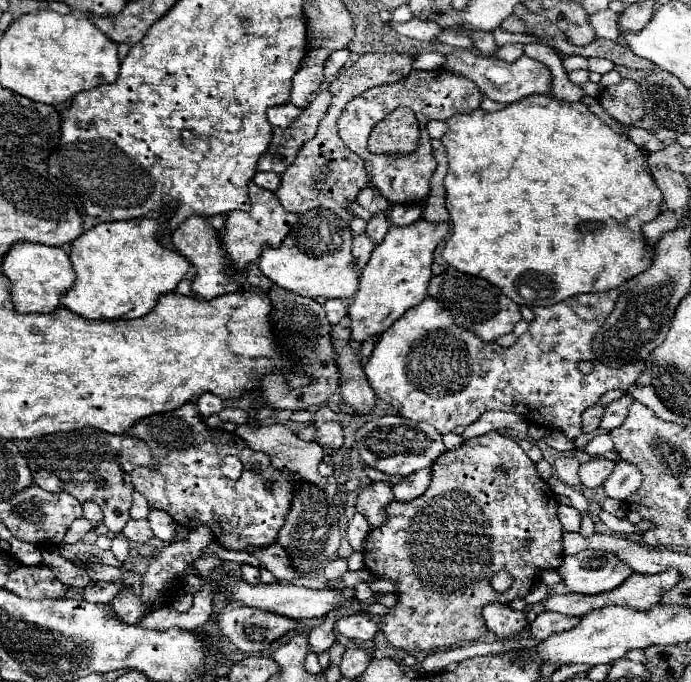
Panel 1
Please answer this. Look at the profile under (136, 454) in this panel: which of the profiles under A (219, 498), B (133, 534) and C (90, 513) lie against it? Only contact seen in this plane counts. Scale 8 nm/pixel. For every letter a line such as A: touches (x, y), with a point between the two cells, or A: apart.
A: touches (141, 465)
B: touches (124, 525)
C: touches (97, 505)

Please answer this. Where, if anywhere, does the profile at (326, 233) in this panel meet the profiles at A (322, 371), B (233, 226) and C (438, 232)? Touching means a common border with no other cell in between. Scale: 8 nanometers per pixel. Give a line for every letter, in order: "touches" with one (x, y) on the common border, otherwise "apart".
A: touches (279, 286)
B: touches (280, 243)
C: touches (357, 288)

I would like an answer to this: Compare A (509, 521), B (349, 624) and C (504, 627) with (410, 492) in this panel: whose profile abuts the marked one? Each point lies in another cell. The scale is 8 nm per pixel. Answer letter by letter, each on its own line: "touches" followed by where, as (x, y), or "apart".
A: touches (418, 495)
B: apart
C: apart

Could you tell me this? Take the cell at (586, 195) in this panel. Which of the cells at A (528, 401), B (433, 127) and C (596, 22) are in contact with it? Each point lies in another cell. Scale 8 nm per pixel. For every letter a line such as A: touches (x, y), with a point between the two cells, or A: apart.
A: touches (574, 295)
B: touches (446, 131)
C: apart

